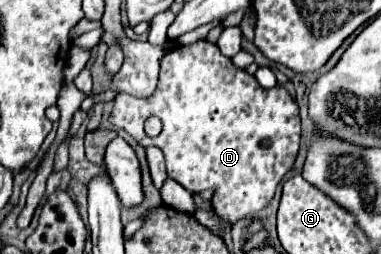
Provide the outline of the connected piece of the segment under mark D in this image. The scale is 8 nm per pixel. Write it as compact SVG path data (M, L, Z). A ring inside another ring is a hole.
M198 41L186 47L174 47L162 59L160 79L154 95L146 99L116 97L110 123L130 133L144 147L148 145L160 147L166 157L168 177L178 181L184 189L188 191L214 189L216 193L212 197L212 207L228 223L234 223L268 205L268 201L274 197L276 185L292 169L300 145L298 105L288 95L288 91L284 87L274 87L270 91L262 89L252 75L248 75L244 69L238 69L228 57L220 53L216 45L208 41ZM152 115L160 117L164 125L162 133L154 139L144 133L144 121ZM262 139L270 139L272 145L262 147L260 145ZM266 151L276 151L276 167L268 167L272 165L270 159L272 153Z

